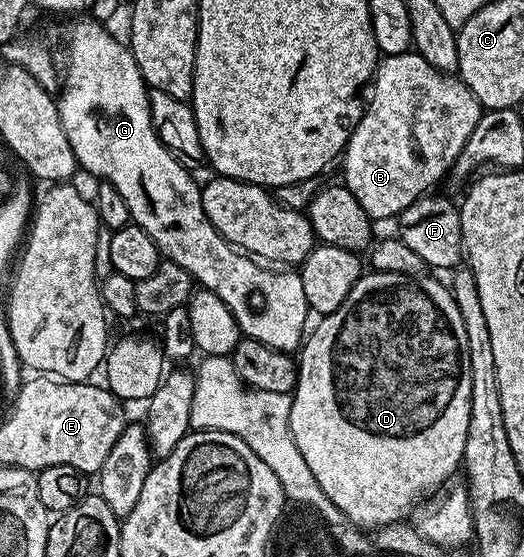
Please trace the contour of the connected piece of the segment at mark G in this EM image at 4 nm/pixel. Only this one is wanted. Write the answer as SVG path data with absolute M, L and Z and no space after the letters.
M92 17L78 19L81 20L69 31L69 68L63 71L57 99L63 133L67 133L67 141L71 141L78 168L98 175L98 180L119 189L123 201L127 201L130 220L151 236L164 258L183 265L204 290L213 291L221 298L241 326L242 336L280 351L296 352L307 334L305 322L311 318L300 274L293 269L277 270L262 265L256 258L235 249L214 229L201 204L201 187L189 176L192 175L190 168L184 167L153 132L149 91L132 50L122 40L121 44L105 28L108 26L104 22Z

